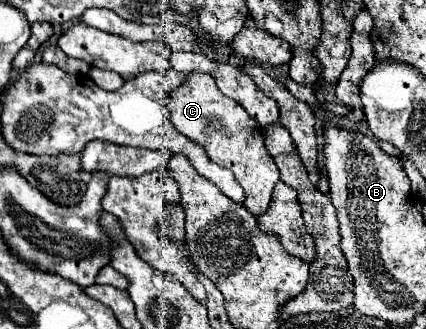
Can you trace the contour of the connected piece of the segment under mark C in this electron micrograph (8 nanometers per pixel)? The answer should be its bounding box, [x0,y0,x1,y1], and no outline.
[168,73,280,217]

